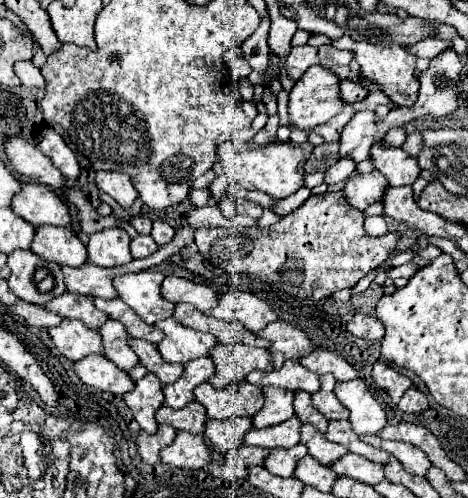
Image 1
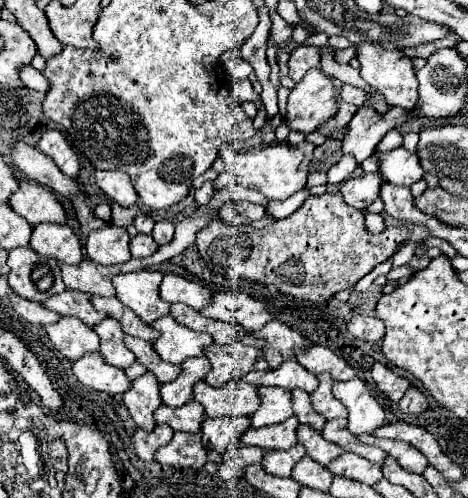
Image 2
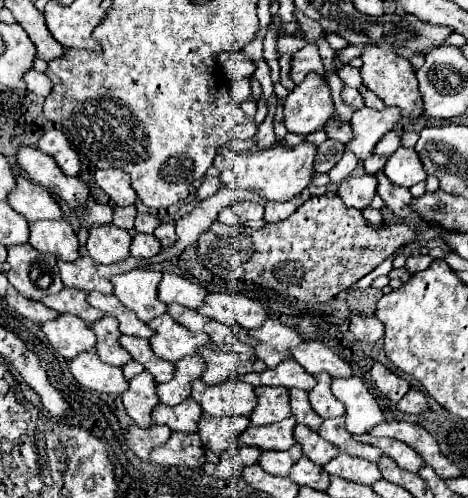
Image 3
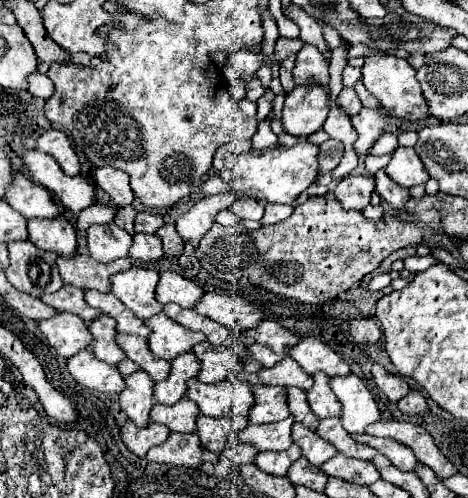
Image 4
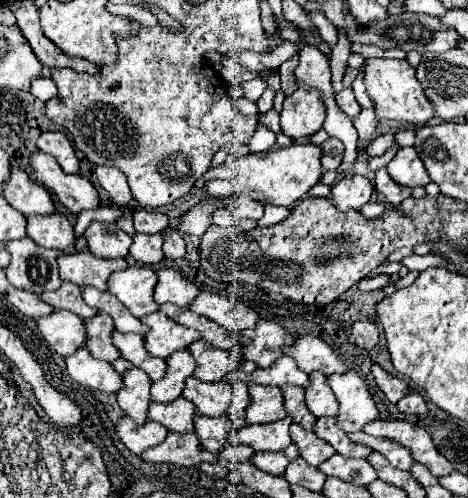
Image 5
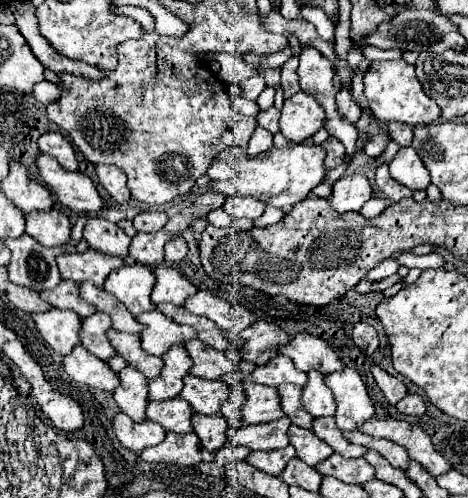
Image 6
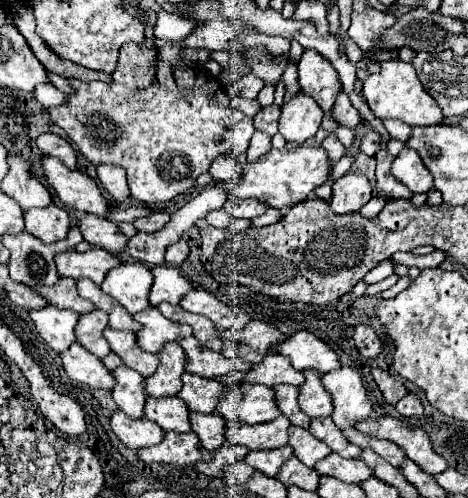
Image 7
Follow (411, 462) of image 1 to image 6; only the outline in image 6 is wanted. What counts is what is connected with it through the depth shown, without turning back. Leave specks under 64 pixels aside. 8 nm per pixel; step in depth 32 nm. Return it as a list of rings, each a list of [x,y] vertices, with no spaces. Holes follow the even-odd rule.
[[[354,430],[354,432],[344,432],[344,436],[348,440],[352,440],[352,444],[362,444],[370,450],[376,450],[378,454],[382,454],[394,468],[400,468],[400,470],[406,470],[408,464],[410,464],[410,456],[408,452],[404,452],[404,448],[400,448],[396,442],[392,440],[384,440],[384,438],[374,438],[374,436],[368,436],[360,430]]]

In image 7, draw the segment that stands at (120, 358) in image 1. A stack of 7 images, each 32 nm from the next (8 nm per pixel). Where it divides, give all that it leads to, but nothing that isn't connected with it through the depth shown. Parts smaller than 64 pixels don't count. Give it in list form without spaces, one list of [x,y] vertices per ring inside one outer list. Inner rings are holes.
[[[94,310],[90,314],[80,316],[76,326],[78,342],[98,358],[106,358],[112,352],[104,340],[106,326],[108,326],[108,316],[102,310]]]

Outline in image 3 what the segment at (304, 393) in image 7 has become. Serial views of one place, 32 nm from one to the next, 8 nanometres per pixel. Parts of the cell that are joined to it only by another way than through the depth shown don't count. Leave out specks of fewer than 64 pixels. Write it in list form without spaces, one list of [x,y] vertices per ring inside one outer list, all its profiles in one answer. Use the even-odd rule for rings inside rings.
[[[326,372],[316,374],[316,388],[308,394],[310,396],[310,404],[314,408],[316,414],[320,414],[322,418],[336,418],[336,416],[344,416],[344,404],[340,404],[336,400],[336,396],[330,390],[332,384],[332,376],[328,376]]]

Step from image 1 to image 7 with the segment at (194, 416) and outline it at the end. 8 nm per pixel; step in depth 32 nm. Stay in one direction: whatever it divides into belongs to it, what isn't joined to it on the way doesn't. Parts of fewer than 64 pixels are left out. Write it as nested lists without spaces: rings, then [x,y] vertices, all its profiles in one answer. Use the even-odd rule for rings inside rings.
[[[148,396],[146,408],[144,408],[144,416],[148,420],[172,432],[192,430],[188,424],[188,414],[190,414],[188,404],[184,404],[184,400],[180,400],[178,396],[170,396],[170,398],[150,398]]]

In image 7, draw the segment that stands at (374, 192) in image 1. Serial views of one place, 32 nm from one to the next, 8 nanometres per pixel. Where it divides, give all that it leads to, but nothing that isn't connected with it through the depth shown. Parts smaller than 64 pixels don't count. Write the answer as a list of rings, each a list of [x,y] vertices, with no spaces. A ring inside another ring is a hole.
[[[350,172],[338,178],[332,186],[330,208],[336,214],[358,212],[372,198],[372,186],[364,174]]]

